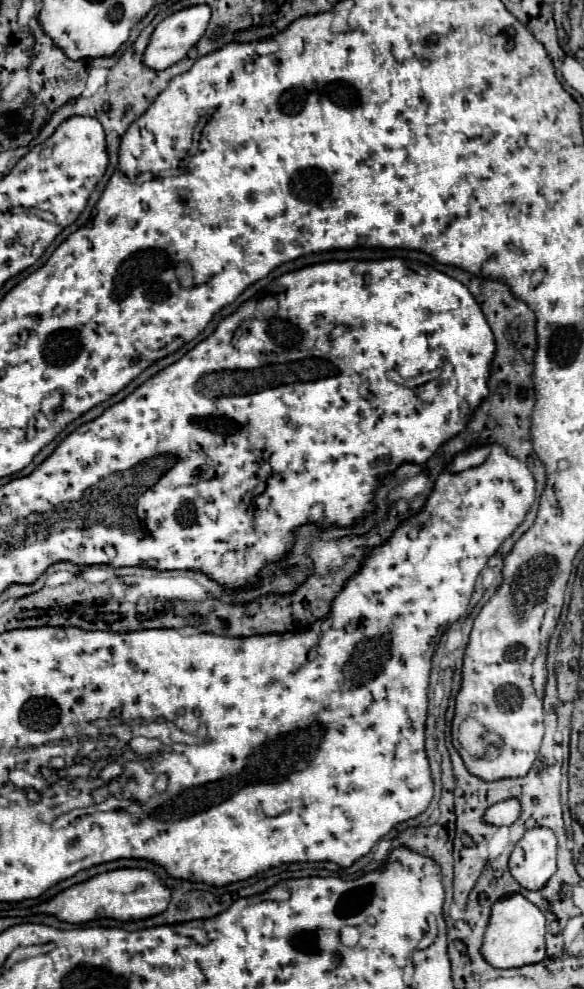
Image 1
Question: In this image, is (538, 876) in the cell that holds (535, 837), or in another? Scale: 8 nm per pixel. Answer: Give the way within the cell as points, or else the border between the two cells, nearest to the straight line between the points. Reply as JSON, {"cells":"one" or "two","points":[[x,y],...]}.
{"cells":"one","points":[[535,857]]}

